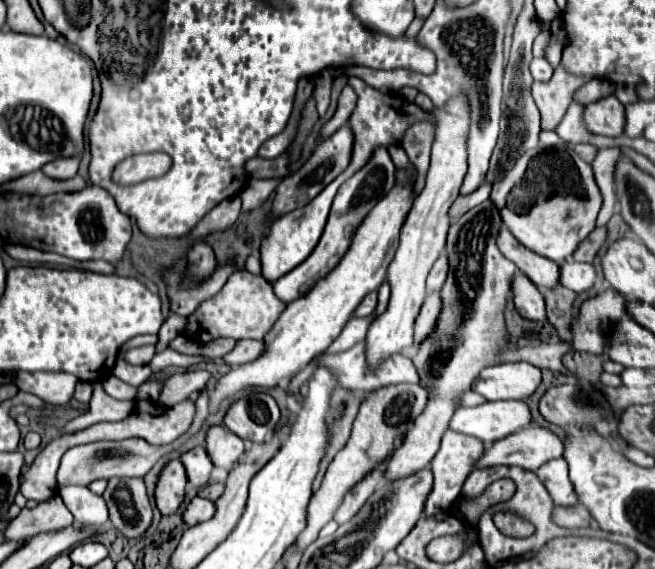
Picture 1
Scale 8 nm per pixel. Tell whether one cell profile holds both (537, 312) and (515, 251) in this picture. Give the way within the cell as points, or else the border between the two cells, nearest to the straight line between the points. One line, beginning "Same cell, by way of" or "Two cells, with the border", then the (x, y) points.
Two cells, with the border (518, 271), (525, 273), (530, 278), (530, 281), (532, 281), (532, 283), (534, 283), (536, 287), (539, 287), (539, 290), (541, 290)

